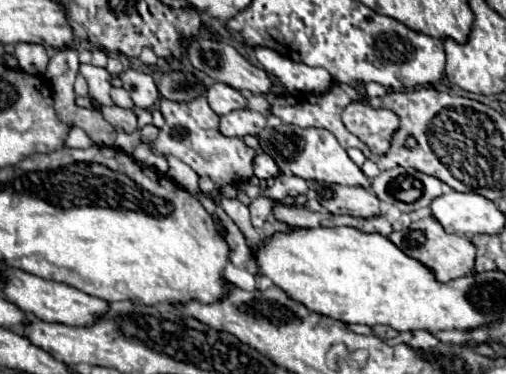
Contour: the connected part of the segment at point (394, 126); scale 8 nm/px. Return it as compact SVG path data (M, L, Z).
M353 101L343 109L343 123L345 127L357 135L373 153L377 155L387 155L393 135L399 129L399 115L393 113L391 109L373 109L367 101Z

